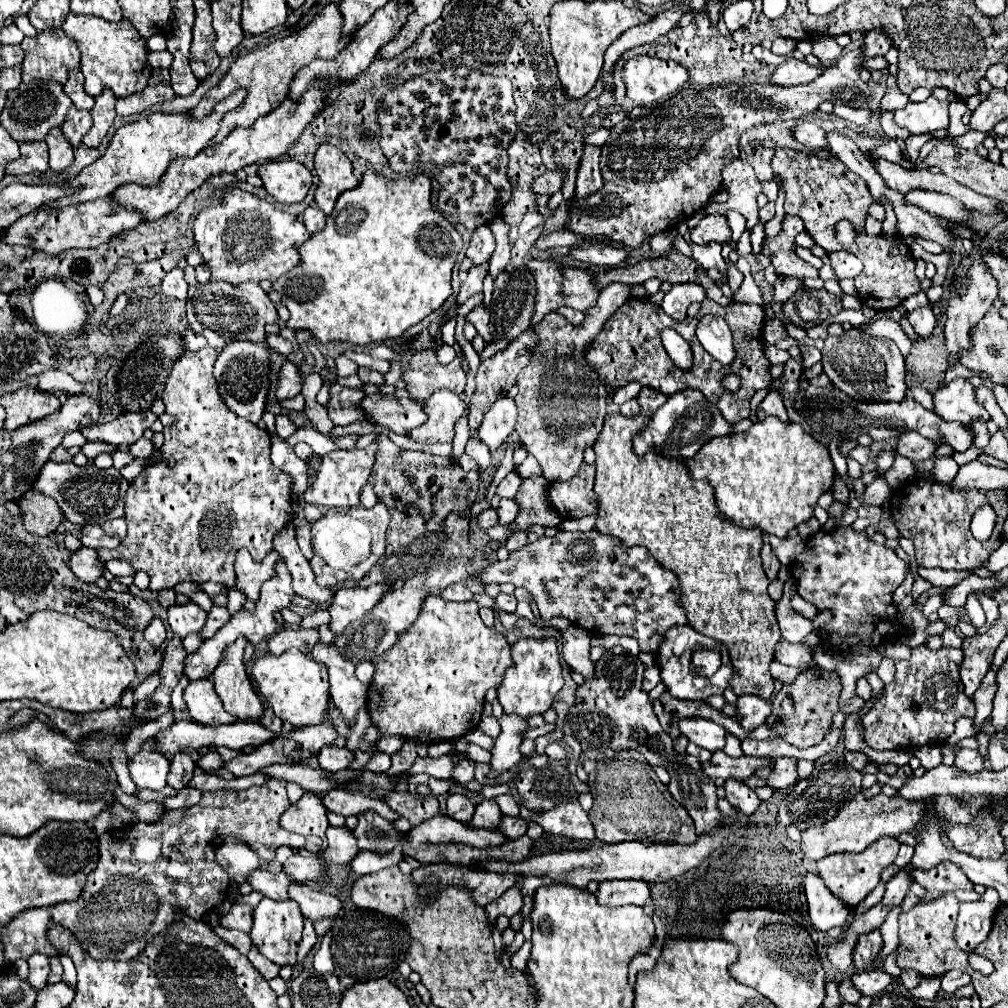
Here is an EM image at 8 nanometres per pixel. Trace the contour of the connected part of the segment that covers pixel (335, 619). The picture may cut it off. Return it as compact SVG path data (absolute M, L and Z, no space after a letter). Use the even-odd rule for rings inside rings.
M374 583L370 587L338 589L336 597L330 605L330 615L332 615L330 629L336 635L344 633L344 629L350 623L360 621L360 617L364 617L372 611L376 607L376 601L380 601L380 597L384 597L384 593L388 593L388 589L392 589L392 585L388 585L388 583Z

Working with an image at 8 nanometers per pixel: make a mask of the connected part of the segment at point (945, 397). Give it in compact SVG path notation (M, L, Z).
M954 379L948 385L934 387L930 391L934 399L934 413L942 421L960 421L970 423L972 419L990 419L982 405L974 399L974 387L968 379Z

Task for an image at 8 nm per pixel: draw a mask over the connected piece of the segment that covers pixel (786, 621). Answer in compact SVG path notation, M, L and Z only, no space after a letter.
M793 577L785 584L783 596L778 605L776 605L776 617L778 617L778 625L782 631L782 637L790 643L800 643L804 637L808 637L814 627L812 627L812 619L806 619L802 615L798 615L792 607L790 607L791 598L797 592L797 585Z

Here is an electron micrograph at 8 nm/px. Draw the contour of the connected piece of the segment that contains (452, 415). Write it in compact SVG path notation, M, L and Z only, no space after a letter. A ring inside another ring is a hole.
M444 389L436 391L424 407L428 413L426 423L412 429L412 433L408 433L408 439L424 445L450 443L454 437L454 423L464 415L464 409L466 403L462 397Z

